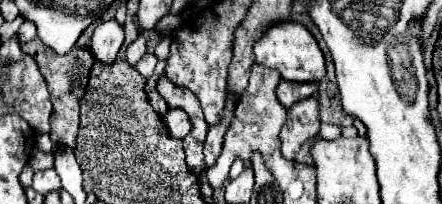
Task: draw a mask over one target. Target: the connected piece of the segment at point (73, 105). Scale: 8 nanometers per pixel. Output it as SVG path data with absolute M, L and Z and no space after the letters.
M39 38L23 44L23 48L39 66L45 82L47 82L47 90L51 92L51 102L53 102L53 116L51 116L51 138L55 144L59 146L71 146L75 148L75 138L77 138L77 130L79 130L79 100L85 94L85 86L89 82L89 72L91 66L95 64L91 52L87 48L73 48L67 56L45 56L45 46L41 44Z

